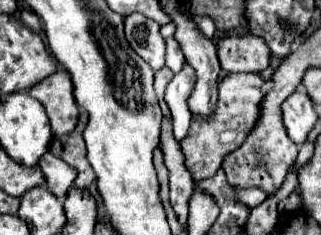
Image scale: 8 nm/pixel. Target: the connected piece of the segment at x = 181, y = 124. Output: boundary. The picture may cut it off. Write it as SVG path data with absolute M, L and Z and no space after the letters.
M183 65L183 69L171 77L165 89L165 103L169 105L173 115L173 135L177 141L181 141L187 135L191 123L191 113L185 101L191 95L193 81L195 81L195 71L191 69L191 65Z

